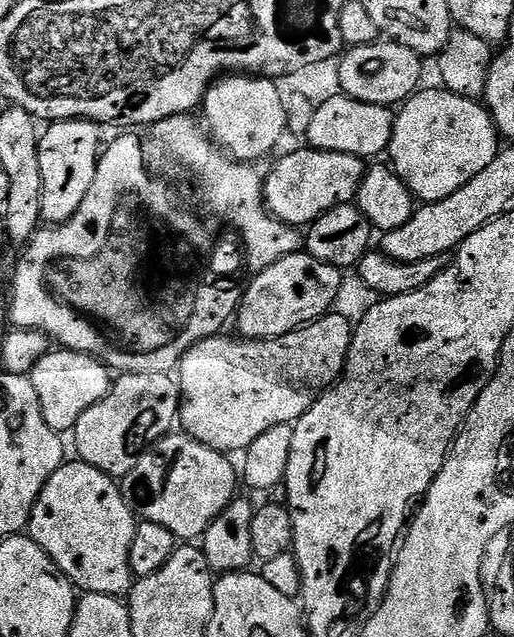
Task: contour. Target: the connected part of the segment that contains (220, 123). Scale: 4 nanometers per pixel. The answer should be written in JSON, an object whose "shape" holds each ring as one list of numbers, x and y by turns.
{"shape":[[231,73,210,86,201,104,206,128,215,141,236,160,250,163,269,154,287,133,283,93,272,78]]}

